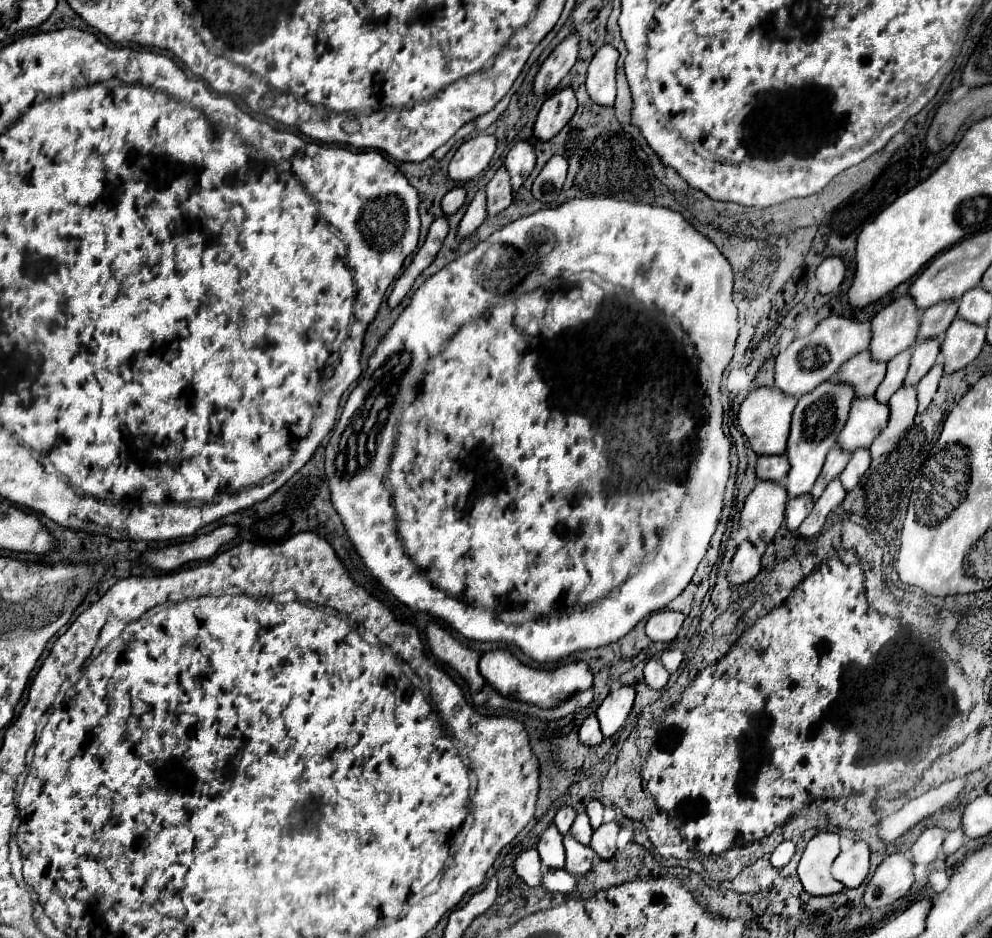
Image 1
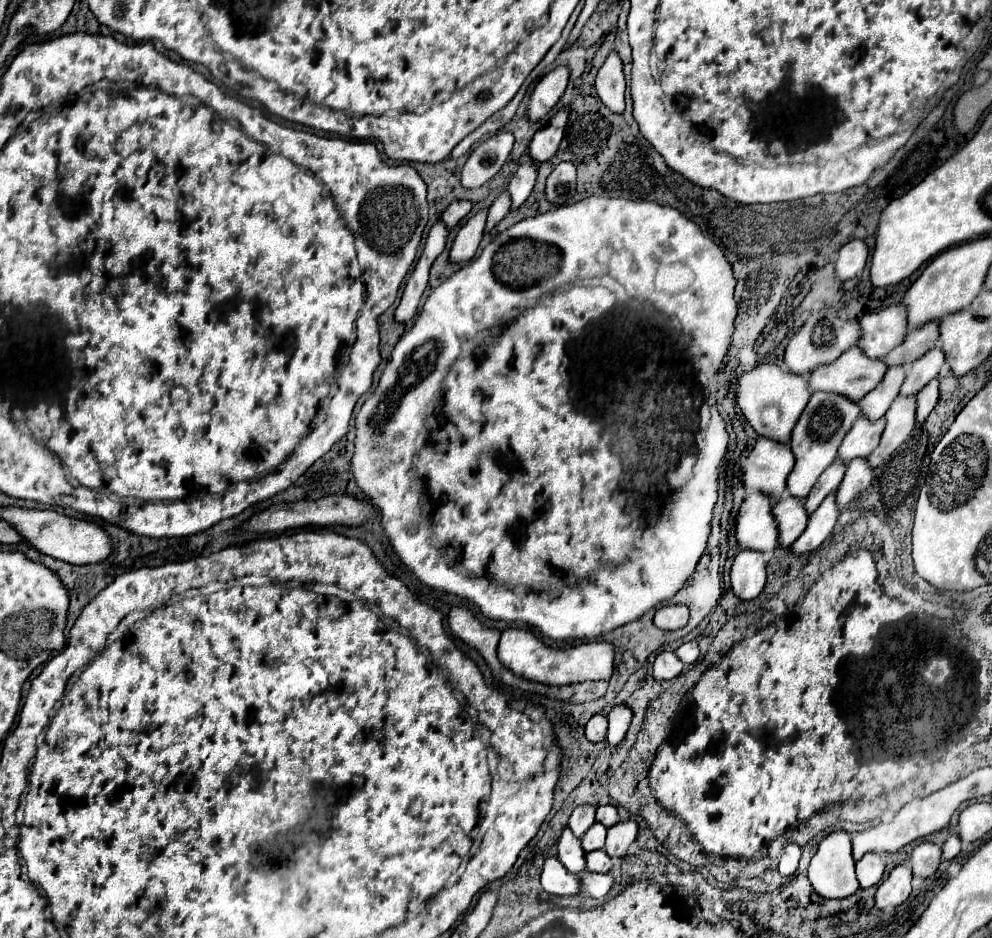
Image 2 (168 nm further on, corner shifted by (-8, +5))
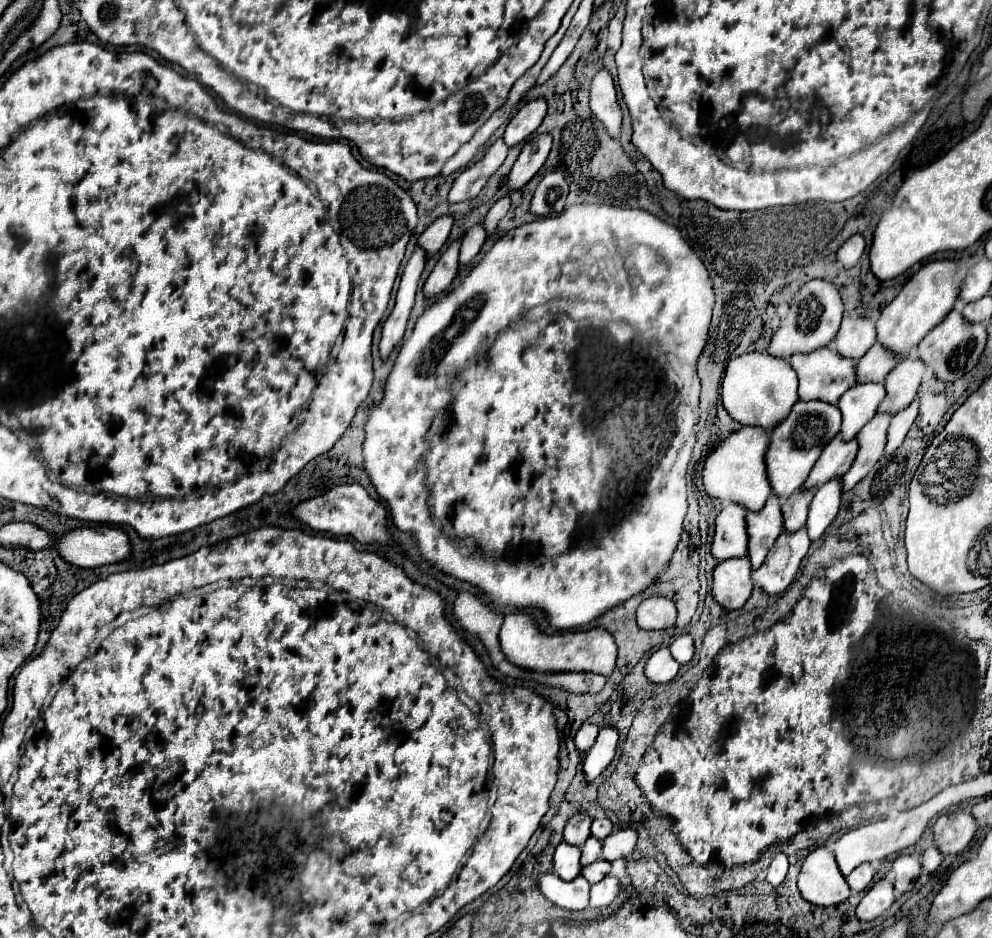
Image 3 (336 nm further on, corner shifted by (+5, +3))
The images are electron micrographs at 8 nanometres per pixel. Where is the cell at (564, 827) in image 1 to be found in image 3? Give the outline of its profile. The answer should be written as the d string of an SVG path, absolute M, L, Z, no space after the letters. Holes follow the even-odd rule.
M574 814L564 826L564 840L574 846L586 842L586 838L590 836L590 822L592 818L588 814Z

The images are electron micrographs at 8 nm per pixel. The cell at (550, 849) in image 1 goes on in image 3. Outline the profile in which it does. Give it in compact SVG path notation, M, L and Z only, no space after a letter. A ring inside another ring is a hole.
M560 842L554 852L554 872L562 880L574 880L580 874L580 848Z

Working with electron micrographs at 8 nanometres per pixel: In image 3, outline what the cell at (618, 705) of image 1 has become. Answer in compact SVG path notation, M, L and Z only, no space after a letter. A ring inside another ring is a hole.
M614 726L600 728L596 744L588 750L584 760L584 772L588 782L594 780L612 762L616 754L616 744L618 744L618 730Z

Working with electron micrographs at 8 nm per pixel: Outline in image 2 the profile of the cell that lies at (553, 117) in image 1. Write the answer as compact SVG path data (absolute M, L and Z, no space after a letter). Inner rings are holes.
M561 110L557 112L549 124L541 130L535 132L531 144L529 144L529 156L533 162L547 162L555 156L559 144L561 144L561 138L563 138L563 132L565 132L565 124L567 124L567 112Z

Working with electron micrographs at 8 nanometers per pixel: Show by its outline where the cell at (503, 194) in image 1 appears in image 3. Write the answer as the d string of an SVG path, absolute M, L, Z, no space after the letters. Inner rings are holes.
M482 224L472 226L462 240L462 248L460 248L460 268L466 268L466 264L470 264L474 260L474 256L480 252L482 244L486 240L486 230Z

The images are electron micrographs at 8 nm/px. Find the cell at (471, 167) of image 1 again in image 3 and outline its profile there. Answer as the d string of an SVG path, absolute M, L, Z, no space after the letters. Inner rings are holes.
M498 138L494 144L490 144L488 150L486 150L486 154L478 162L466 166L458 174L458 178L452 184L448 200L454 204L454 202L476 198L478 192L482 190L482 186L488 182L488 178L504 162L506 152L508 152L508 146L506 146L506 142L502 138Z

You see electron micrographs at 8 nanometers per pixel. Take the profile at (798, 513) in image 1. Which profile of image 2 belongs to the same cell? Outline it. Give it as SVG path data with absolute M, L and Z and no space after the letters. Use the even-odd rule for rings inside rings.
M783 496L773 504L771 514L777 520L779 546L789 548L799 538L799 534L803 534L807 518L809 518L803 508L803 502L793 496Z

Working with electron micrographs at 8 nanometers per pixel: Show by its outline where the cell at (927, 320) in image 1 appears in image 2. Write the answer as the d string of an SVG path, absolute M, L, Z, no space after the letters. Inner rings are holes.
M929 322L917 330L909 330L905 340L893 348L887 356L885 356L885 364L891 368L895 364L899 366L909 366L911 362L915 362L917 358L921 358L925 352L929 352L931 348L937 346L937 338L939 338L939 322Z

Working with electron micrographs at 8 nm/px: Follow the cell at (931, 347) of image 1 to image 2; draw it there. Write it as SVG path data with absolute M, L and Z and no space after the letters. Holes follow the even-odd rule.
M933 348L925 356L915 360L901 386L901 396L915 396L927 382L937 378L943 362L945 362L945 356L943 356L941 348Z

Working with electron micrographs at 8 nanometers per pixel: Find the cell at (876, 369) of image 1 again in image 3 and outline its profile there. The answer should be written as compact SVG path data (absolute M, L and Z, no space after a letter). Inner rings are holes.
M818 348L810 354L794 354L790 362L798 374L798 396L802 400L822 400L838 404L838 398L846 390L856 386L856 362L850 358L842 358L834 348Z

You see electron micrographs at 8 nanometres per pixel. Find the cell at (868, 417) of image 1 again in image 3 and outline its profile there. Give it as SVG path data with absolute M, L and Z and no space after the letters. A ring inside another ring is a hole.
M838 434L834 438L834 442L830 442L830 446L826 446L826 450L822 452L822 458L818 458L818 462L814 464L814 470L810 472L810 478L806 480L804 488L814 488L814 486L818 488L824 482L828 482L830 478L846 474L854 462L856 454L858 454L856 438L844 442L842 436Z

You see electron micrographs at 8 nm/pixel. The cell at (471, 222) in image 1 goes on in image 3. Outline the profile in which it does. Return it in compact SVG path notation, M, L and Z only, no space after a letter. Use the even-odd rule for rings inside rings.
M462 238L454 240L446 250L444 254L440 256L440 260L436 262L432 274L428 276L426 284L424 284L424 294L430 298L430 296L436 296L444 290L448 290L448 286L452 284L452 280L456 278L456 272L458 272L458 252L460 252L460 244L462 244Z

